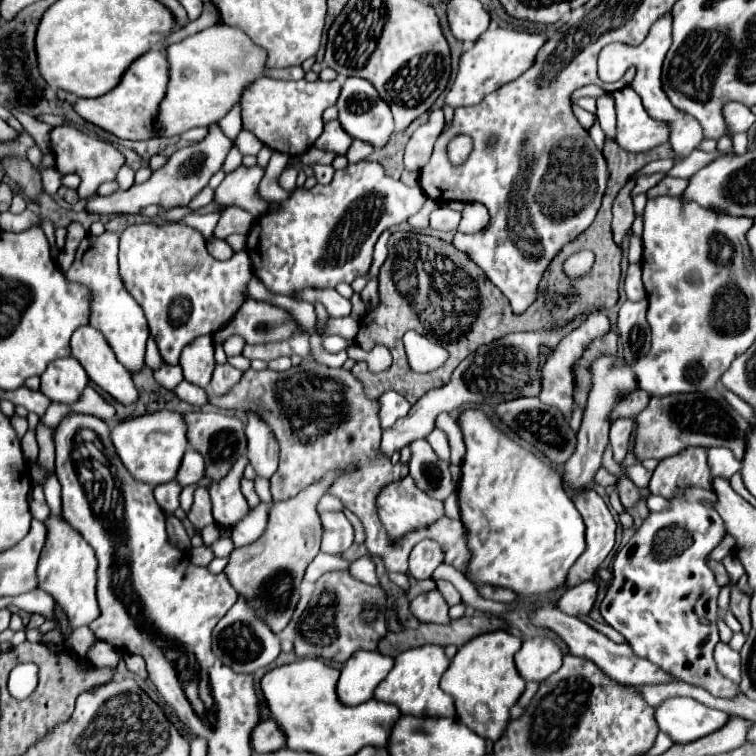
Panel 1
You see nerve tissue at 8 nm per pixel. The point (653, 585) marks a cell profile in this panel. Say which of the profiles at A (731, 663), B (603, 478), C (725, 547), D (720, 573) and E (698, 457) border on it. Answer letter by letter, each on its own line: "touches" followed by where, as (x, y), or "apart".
A: touches (718, 668)
B: apart
C: touches (717, 545)
D: touches (712, 572)
E: touches (692, 485)

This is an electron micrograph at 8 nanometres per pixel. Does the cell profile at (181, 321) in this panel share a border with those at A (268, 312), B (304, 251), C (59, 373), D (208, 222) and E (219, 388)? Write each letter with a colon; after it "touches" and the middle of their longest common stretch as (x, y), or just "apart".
A: touches (231, 317)
B: touches (250, 261)
C: apart
D: touches (194, 228)
E: apart

